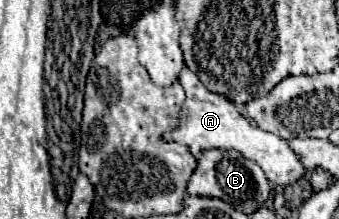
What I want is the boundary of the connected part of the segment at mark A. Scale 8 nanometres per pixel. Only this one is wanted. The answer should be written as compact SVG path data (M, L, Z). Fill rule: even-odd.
M183 67L181 75L179 75L179 83L183 85L187 97L179 111L177 127L163 133L163 141L185 145L185 147L189 147L189 151L193 155L197 155L199 151L205 151L205 149L213 149L213 147L215 149L235 149L243 157L255 161L273 185L289 185L305 175L305 167L299 163L297 155L287 147L285 139L251 125L245 117L241 117L235 111L235 107L229 103L227 97L207 91L203 87L203 83L199 81L199 77L189 67Z

